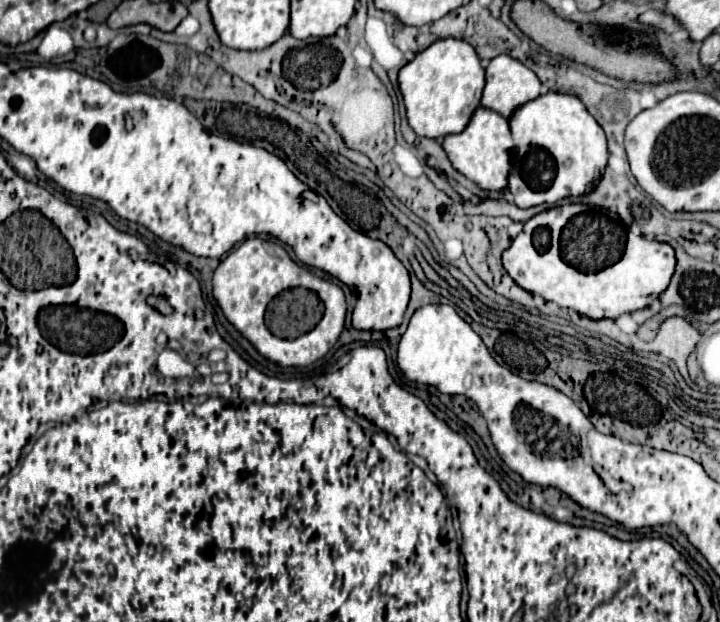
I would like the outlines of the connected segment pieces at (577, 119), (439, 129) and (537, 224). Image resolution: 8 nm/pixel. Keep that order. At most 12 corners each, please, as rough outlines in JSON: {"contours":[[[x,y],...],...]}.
{"contours":[[[576,96],[512,114],[520,208],[582,196],[608,164]],[[446,38],[398,84],[412,130],[468,126],[486,80],[476,50]],[[582,204],[502,254],[520,288],[592,320],[668,288],[672,246]]]}

